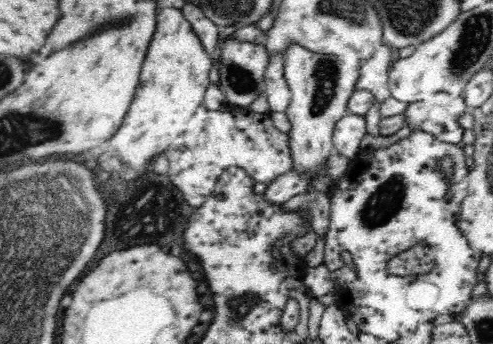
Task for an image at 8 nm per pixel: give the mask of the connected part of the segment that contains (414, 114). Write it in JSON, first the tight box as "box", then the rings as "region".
{"box":[404,93,468,144],"region":[[[437,93],[431,95],[427,100],[408,104],[404,111],[406,125],[413,128],[413,132],[431,132],[443,142],[457,144],[461,142],[465,130],[459,125],[459,117],[468,108],[465,104],[463,94],[455,95],[451,93]]]}

